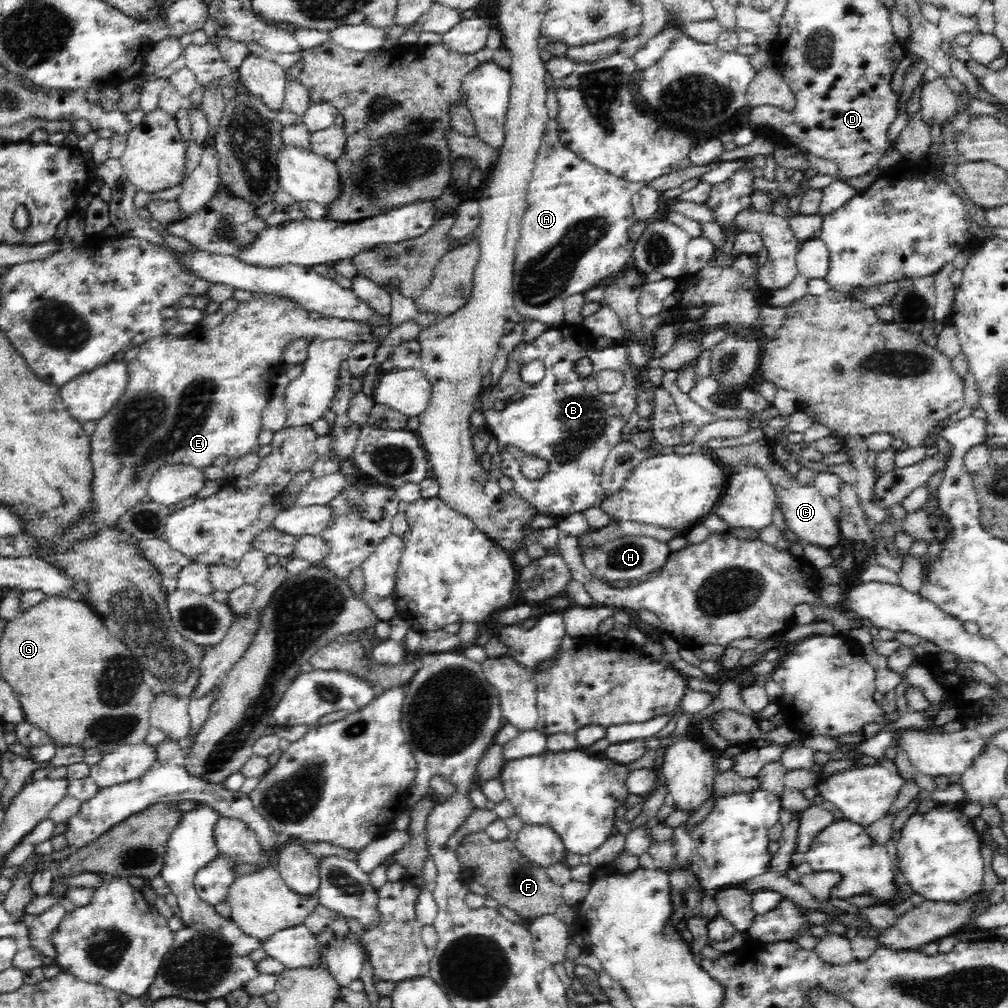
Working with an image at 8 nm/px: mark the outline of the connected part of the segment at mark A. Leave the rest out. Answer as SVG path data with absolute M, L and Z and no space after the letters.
M550 119L546 123L545 133L542 137L542 144L536 158L533 176L531 177L528 192L527 192L527 208L522 218L519 230L519 237L517 246L515 248L514 258L514 281L513 281L513 292L514 292L514 307L518 311L521 317L526 321L540 320L544 322L550 328L559 328L563 324L563 303L568 296L574 294L580 294L586 292L586 290L592 289L593 287L601 287L604 282L609 279L614 279L618 272L624 270L626 266L629 266L632 262L631 256L636 241L632 241L628 236L628 231L637 222L633 214L633 206L631 204L634 194L644 188L646 184L638 182L629 182L628 180L617 178L607 172L604 168L598 168L582 159L580 159L572 150L562 145L559 137L558 122L557 119Z

